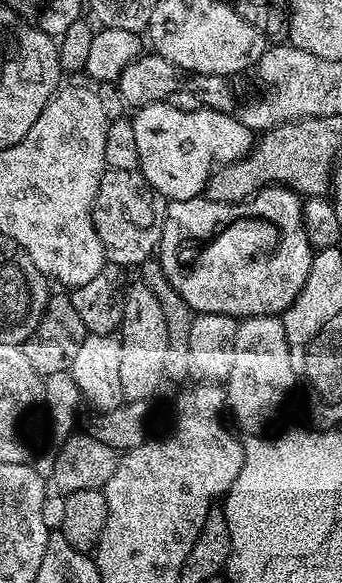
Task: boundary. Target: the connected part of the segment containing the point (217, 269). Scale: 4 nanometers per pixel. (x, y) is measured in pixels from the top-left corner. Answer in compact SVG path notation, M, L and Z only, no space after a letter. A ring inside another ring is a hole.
M268 186L260 188L251 197L249 204L250 207L264 208L271 215L275 228L263 220L251 223L239 220L247 212L246 203L223 204L223 222L230 222L223 232L223 244L212 239L205 246L201 246L199 252L189 250L189 245L183 244L183 258L181 250L175 250L173 254L175 266L171 260L171 252L165 248L165 262L159 264L193 313L212 312L234 318L279 316L294 304L305 286L305 278L311 269L313 249L307 238L299 193L291 188ZM249 232L253 233L250 238L246 236ZM270 280L275 280L275 288L267 288L264 292L251 292Z

